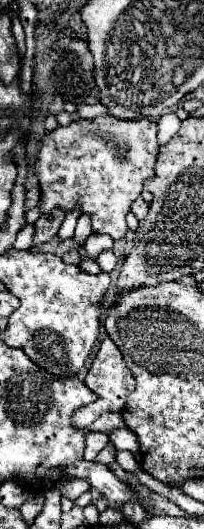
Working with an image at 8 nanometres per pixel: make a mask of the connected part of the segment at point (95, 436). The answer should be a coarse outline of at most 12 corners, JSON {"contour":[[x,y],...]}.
{"contour":[[99,431],[85,435],[85,461],[93,461],[107,445],[107,435]]}

